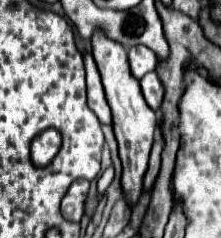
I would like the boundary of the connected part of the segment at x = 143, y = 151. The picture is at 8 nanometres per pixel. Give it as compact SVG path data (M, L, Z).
M97 29L91 37L91 53L93 59L99 67L101 79L103 79L103 87L107 93L107 101L113 113L113 131L119 143L119 157L123 163L123 191L125 191L125 199L135 205L139 195L141 195L141 185L143 185L143 175L147 171L147 163L149 163L149 153L151 153L151 145L153 145L153 135L155 135L155 127L157 127L157 115L155 111L145 103L143 95L141 95L141 87L139 81L133 79L133 73L129 71L129 61L127 61L127 53L125 47L121 47L121 43L109 39L105 35L105 31Z

